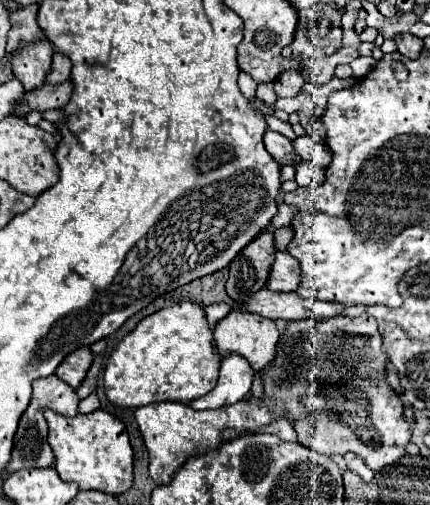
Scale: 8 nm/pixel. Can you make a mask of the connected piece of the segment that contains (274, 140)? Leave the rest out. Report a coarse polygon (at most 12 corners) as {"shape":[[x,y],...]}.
{"shape":[[276,131],[264,133],[266,151],[280,165],[300,161],[292,141]]}

